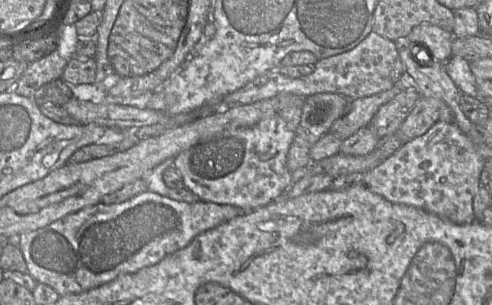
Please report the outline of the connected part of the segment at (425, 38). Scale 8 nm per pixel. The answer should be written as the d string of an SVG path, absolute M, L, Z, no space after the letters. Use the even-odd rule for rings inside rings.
M422 23L414 27L410 33L401 38L397 45L410 47L412 44L419 45L420 49L428 49L433 61L445 64L452 56L453 33L431 23Z

